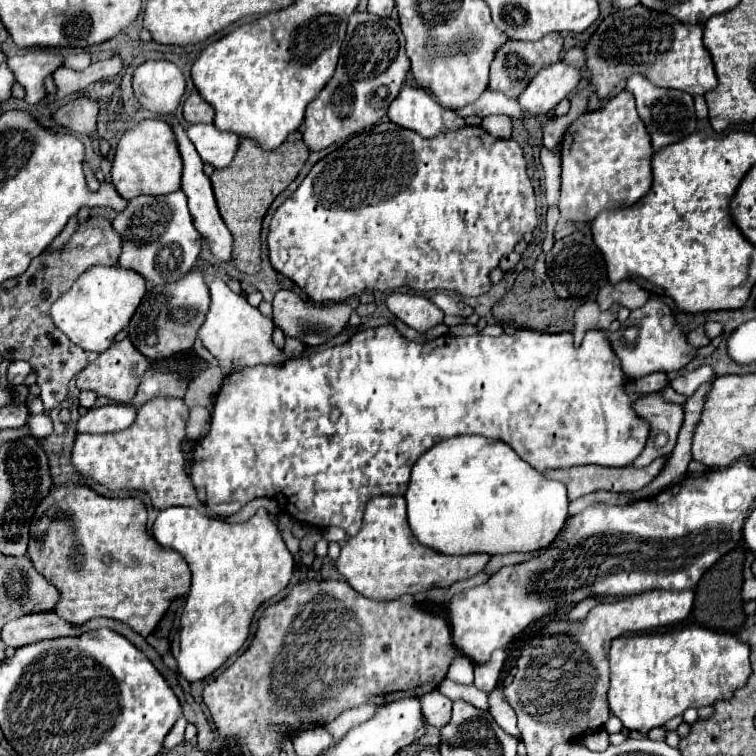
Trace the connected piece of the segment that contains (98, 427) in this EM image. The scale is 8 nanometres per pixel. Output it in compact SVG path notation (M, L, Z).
M108 404L102 408L92 408L88 410L80 422L78 422L78 432L116 432L116 430L126 430L132 426L136 420L136 408L126 406L126 404Z

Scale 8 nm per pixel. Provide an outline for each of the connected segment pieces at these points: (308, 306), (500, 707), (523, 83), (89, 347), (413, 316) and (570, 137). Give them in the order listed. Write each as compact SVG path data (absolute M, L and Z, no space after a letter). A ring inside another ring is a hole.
M292 290L276 292L276 296L272 300L272 306L274 306L274 314L272 314L274 326L280 328L284 332L284 336L302 340L306 346L320 346L320 344L326 344L330 338L338 336L346 328L348 318L352 314L352 308L346 302L318 306L318 304L310 302L308 298L302 300L302 296L298 296Z
M500 688L492 690L492 692L488 694L488 698L490 698L490 714L492 714L492 718L500 724L500 728L502 728L506 734L512 734L514 738L522 740L522 734L520 734L520 730L518 730L518 726L516 726L516 714L514 714L514 710L506 704L506 700L504 700L504 696L502 696L502 690L500 690Z
M552 32L548 36L544 36L538 42L516 42L516 40L508 40L504 44L504 48L500 48L500 52L496 54L496 60L492 62L490 68L490 90L500 90L504 92L508 98L518 98L524 88L530 84L530 80L544 68L550 66L554 62L560 60L560 52L562 52L562 36Z
M92 266L80 280L76 280L74 288L68 290L62 300L52 306L50 314L54 324L80 348L86 352L104 352L112 342L114 336L124 330L142 302L146 294L146 280L120 266Z
M392 292L386 298L386 306L396 318L400 318L404 324L418 332L426 332L442 324L444 318L444 312L440 312L440 308L430 298L418 294Z
M620 90L600 110L582 114L562 140L560 214L572 222L592 222L602 210L632 206L652 186L652 142L640 120L632 92Z

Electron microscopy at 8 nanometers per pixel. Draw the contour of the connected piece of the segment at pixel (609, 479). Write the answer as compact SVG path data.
M664 458L654 460L646 468L602 468L602 466L574 466L562 470L544 472L546 478L564 482L568 488L568 498L578 500L596 490L608 492L632 492L648 486L664 468Z

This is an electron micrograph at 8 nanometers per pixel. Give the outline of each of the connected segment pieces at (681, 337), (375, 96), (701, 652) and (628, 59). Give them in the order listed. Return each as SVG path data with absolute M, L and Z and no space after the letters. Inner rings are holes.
M648 300L642 308L632 310L630 318L616 332L610 332L610 344L620 358L626 376L638 380L652 372L682 370L696 356L696 348L690 346L686 339L687 333L676 322L672 310L666 304L658 300Z
M354 12L348 20L338 68L306 108L304 144L318 152L378 124L386 116L390 102L398 96L408 70L410 60L404 52L404 36L398 20Z
M682 626L662 634L633 634L622 636L612 642L610 648L610 690L608 706L616 718L628 728L646 734L654 726L662 726L674 716L682 716L688 708L712 706L716 700L728 700L734 690L746 684L752 674L750 668L750 646L736 640L734 634L718 634L702 626Z
M642 4L604 18L586 46L586 56L600 100L606 100L632 74L644 74L660 88L676 88L692 96L706 94L718 84L710 52L702 44L702 26L684 24L666 12L648 10Z

